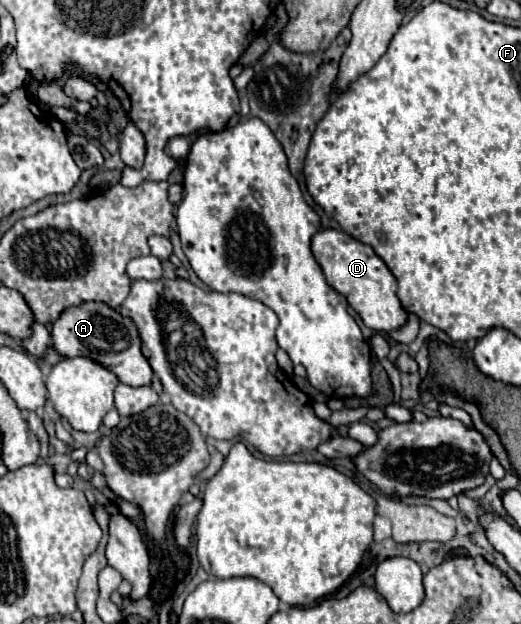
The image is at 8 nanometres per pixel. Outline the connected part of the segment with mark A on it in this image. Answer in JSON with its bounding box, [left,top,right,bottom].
[52,303,152,387]

